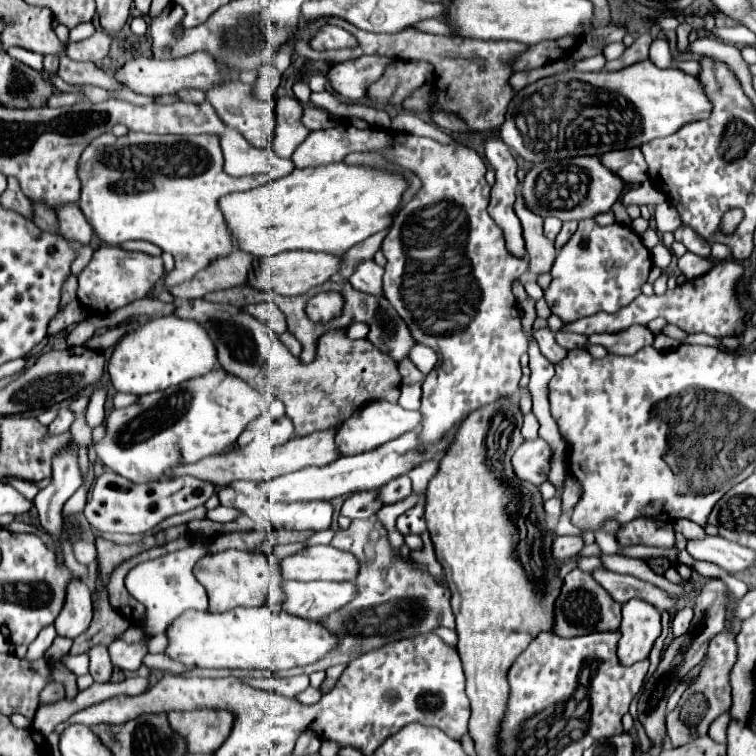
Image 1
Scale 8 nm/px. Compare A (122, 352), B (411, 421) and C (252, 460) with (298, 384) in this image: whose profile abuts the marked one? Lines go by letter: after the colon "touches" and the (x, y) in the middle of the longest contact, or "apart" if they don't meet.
A: touches (207, 332)
B: touches (364, 406)
C: touches (315, 431)

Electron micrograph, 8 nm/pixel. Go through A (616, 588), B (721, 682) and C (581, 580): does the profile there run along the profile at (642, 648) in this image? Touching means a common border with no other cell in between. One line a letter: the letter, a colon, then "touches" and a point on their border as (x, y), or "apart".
A: touches (643, 600)
B: apart
C: touches (620, 616)

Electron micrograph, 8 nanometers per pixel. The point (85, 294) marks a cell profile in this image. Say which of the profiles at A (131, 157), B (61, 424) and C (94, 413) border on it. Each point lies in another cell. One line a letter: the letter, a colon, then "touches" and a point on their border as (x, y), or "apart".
A: touches (111, 245)
B: apart
C: apart

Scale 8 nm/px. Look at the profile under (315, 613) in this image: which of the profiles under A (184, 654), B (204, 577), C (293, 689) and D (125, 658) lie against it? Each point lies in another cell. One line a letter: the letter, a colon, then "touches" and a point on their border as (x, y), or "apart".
A: touches (297, 616)
B: touches (284, 591)
C: apart
D: apart

